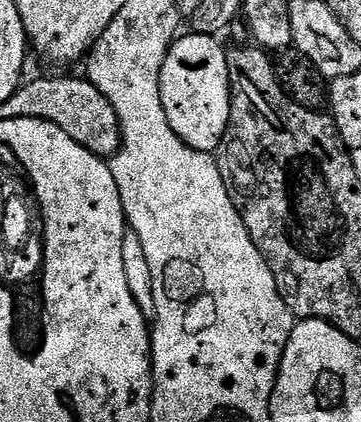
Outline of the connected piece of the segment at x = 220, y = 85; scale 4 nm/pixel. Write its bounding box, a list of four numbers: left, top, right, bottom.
[160,34,230,152]

